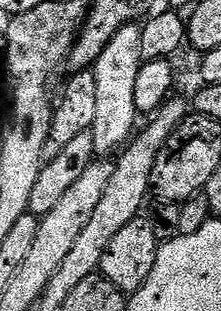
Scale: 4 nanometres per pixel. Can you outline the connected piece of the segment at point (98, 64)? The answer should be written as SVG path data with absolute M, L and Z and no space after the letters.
M128 25L120 29L95 62L93 70L97 77L97 121L93 121L90 131L94 137L96 156L111 157L118 147L126 148L136 134L135 122L141 119L137 109L137 81L143 72L144 62L143 28L139 25Z

